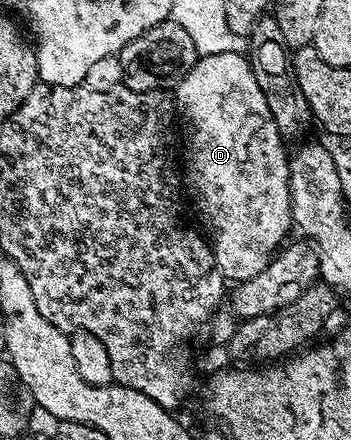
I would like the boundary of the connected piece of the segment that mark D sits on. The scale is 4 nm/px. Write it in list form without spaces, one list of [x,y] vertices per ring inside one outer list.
[[[234,50],[229,54],[211,54],[210,56],[200,57],[193,64],[188,65],[187,71],[175,85],[175,104],[185,115],[185,124],[189,127],[189,149],[185,152],[185,168],[183,164],[183,188],[193,199],[193,204],[197,207],[197,212],[201,215],[203,223],[209,227],[207,231],[207,240],[211,245],[211,251],[217,269],[221,271],[222,276],[229,282],[240,282],[250,280],[255,272],[261,271],[262,267],[273,259],[274,249],[278,247],[277,240],[284,241],[290,225],[293,224],[291,202],[289,200],[289,161],[290,157],[285,154],[284,148],[277,144],[282,143],[283,137],[281,132],[275,126],[275,118],[271,118],[271,110],[267,110],[267,98],[263,98],[263,90],[259,90],[259,82],[255,82],[255,74],[251,70],[248,59],[239,54],[240,51]]]

